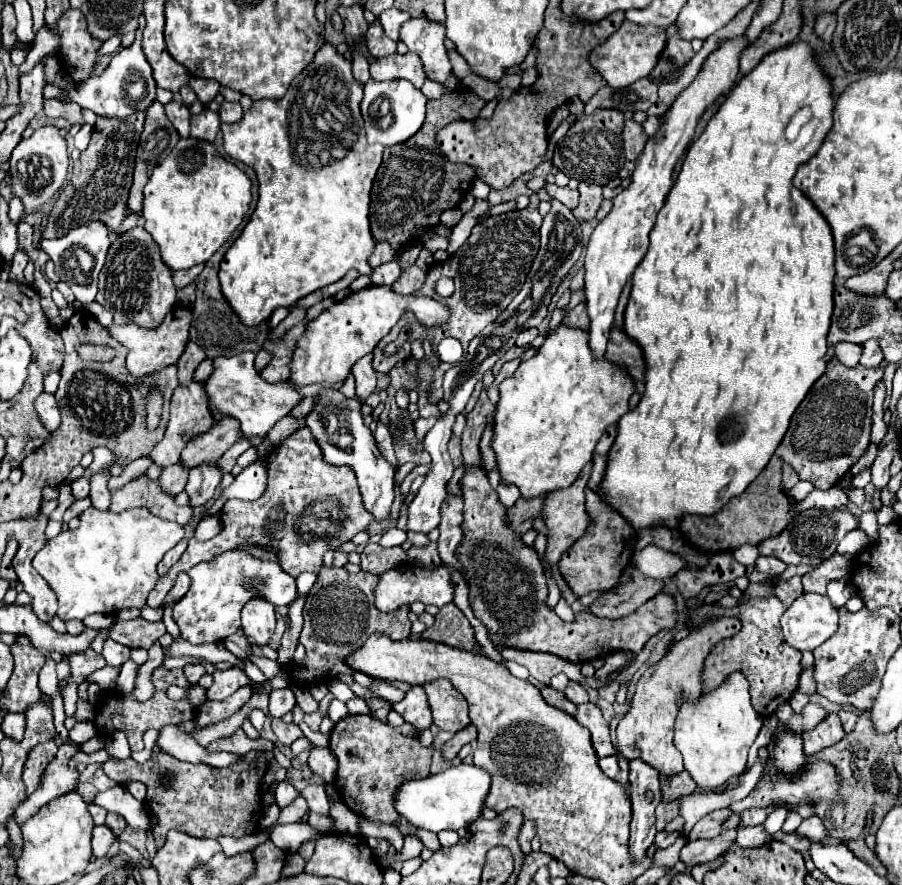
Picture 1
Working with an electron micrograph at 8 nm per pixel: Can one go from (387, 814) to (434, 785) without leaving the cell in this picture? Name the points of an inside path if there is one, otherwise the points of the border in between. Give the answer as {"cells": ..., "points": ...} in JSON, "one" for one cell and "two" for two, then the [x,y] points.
{"cells":"two","points":[[430,775],[428,778],[405,782],[396,791],[394,803],[398,813],[402,814],[408,821],[411,821],[413,826],[438,833]]}

